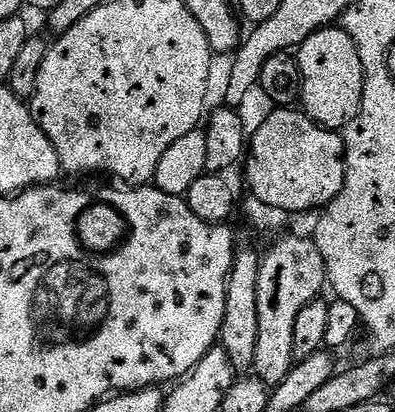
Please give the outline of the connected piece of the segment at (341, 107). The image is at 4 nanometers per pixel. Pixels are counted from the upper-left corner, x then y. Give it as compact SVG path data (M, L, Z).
M339 26L319 28L295 53L300 67L302 86L300 104L303 111L315 124L323 128L343 130L356 117L362 102L362 58L358 58L358 46Z

